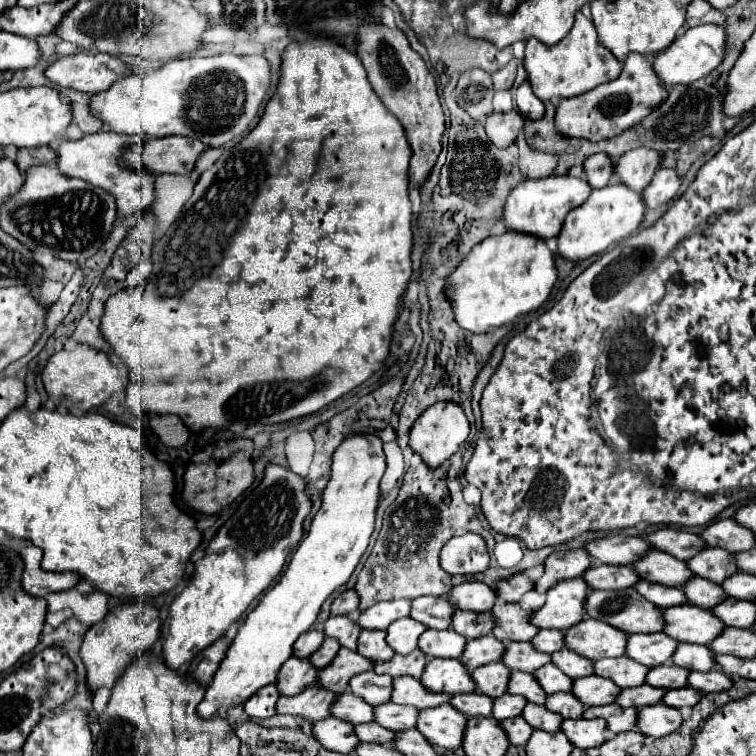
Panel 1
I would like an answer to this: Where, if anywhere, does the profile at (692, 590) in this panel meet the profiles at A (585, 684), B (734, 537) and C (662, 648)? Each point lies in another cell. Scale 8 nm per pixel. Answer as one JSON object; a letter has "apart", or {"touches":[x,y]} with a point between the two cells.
{"A":"apart","B":"apart","C":"apart"}

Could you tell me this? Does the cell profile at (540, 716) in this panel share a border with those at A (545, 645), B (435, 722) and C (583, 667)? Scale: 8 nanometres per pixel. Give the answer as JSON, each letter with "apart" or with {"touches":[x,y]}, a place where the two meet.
{"A":"apart","B":"apart","C":"apart"}

